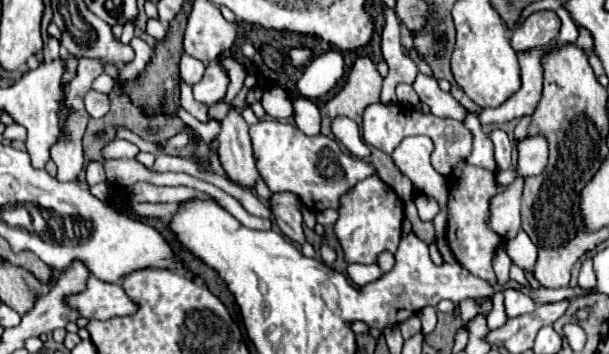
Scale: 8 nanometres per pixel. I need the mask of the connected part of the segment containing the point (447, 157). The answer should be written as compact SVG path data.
M370 104L364 112L364 134L368 134L368 140L374 148L384 150L386 154L392 154L394 148L406 136L414 136L414 134L430 136L434 142L432 166L442 176L448 176L454 164L458 164L458 160L468 158L470 148L472 148L472 134L462 122L456 122L450 118L438 118L434 114L424 114L416 108L402 106L402 104Z

